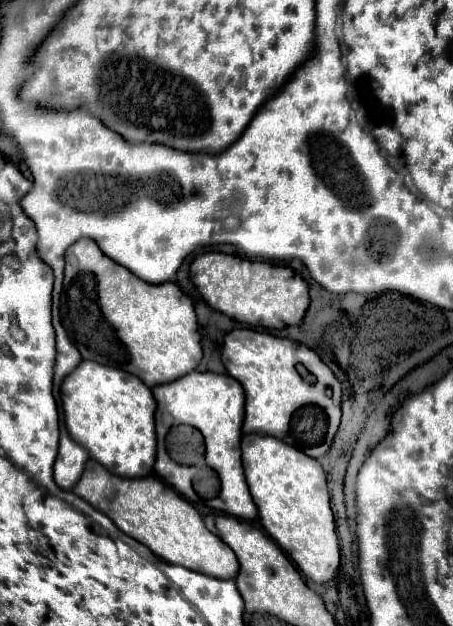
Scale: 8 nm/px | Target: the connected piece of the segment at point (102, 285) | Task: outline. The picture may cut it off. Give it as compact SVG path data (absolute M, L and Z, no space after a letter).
M82 238L74 246L68 248L66 254L66 266L68 258L72 258L76 264L74 270L78 272L92 272L98 282L98 302L102 308L102 314L108 322L72 322L74 324L74 340L84 354L84 358L92 358L96 362L104 362L110 366L118 366L122 370L128 370L144 380L146 386L154 388L164 382L172 382L188 372L192 372L200 360L202 360L202 346L200 346L200 334L198 334L198 320L194 312L192 300L174 284L148 284L136 278L128 268L120 266L112 258L108 258L94 240Z

